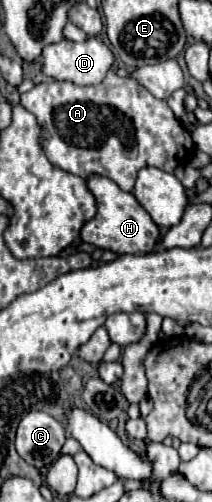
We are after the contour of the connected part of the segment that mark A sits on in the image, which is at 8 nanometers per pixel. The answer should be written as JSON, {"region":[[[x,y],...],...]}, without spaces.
{"region":[[[113,70],[107,72],[105,82],[97,86],[75,86],[71,82],[43,82],[33,86],[29,92],[21,94],[21,106],[35,114],[37,124],[43,134],[43,152],[49,162],[65,172],[89,178],[91,174],[101,174],[119,184],[121,190],[131,192],[137,172],[145,166],[155,166],[165,172],[173,172],[177,166],[187,164],[193,158],[195,146],[191,134],[175,118],[165,100],[155,98],[147,88],[143,88],[135,78],[119,78]]]}

